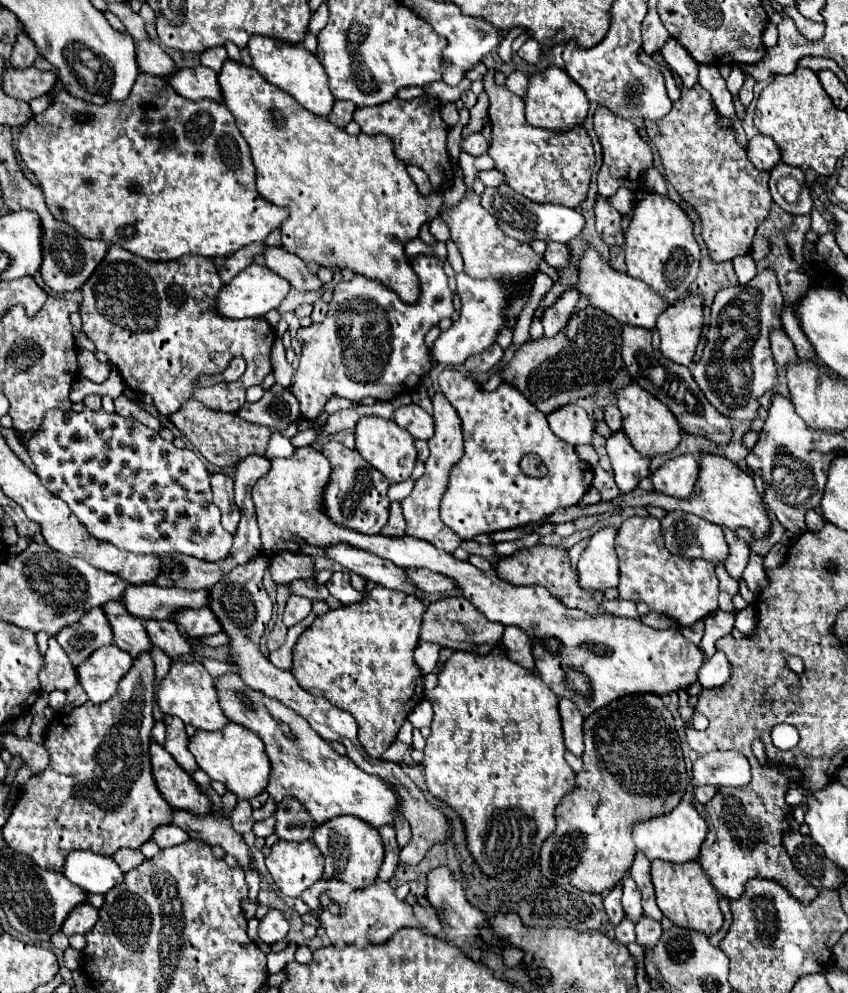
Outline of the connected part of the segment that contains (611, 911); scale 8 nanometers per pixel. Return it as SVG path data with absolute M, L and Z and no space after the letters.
M614 887L612 891L608 891L608 895L604 895L604 909L606 909L606 915L610 919L610 923L616 927L622 919L624 919L624 909L622 909L622 903L620 903L620 897L622 897L622 887Z

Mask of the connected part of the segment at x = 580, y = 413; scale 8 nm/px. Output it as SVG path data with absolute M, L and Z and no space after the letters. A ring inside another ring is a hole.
M564 405L564 409L550 413L548 423L554 435L570 445L580 445L580 443L590 445L592 443L594 423L588 417L588 413L578 405Z

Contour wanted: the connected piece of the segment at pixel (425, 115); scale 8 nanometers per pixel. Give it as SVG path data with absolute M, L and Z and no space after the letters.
M422 95L412 101L402 101L394 97L384 105L376 105L372 109L356 109L354 121L360 125L362 133L382 133L394 141L394 153L406 165L416 165L424 169L430 177L434 189L444 189L446 183L454 179L454 167L446 151L446 135L448 125L440 117L442 103L430 95Z

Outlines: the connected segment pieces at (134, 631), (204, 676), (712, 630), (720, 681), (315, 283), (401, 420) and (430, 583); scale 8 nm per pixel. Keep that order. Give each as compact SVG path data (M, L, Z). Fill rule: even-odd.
M120 601L108 603L104 607L104 611L108 613L108 621L110 621L112 631L114 631L114 643L120 649L128 651L134 659L140 653L150 653L152 643L150 643L150 639L146 635L146 629L144 629L140 619L128 615Z
M174 663L158 689L158 705L166 715L176 715L186 725L194 725L196 729L204 731L218 731L230 723L220 709L214 679L210 677L202 663L198 663L198 669L190 667L188 663Z
M718 609L716 613L708 615L704 621L706 621L706 633L704 633L702 641L700 641L700 649L708 657L708 655L712 655L716 651L716 641L720 637L726 637L726 635L732 633L734 617L730 613L724 613L724 611Z
M716 651L708 661L704 661L698 681L706 689L712 689L712 687L722 687L726 681L730 681L730 677L732 677L732 667L726 655L722 651Z
M266 247L264 251L264 257L266 257L266 263L268 267L284 277L290 287L298 289L298 291L316 291L316 289L322 289L322 281L308 271L308 267L304 265L304 261L280 247Z
M406 405L394 411L394 421L414 439L430 439L434 435L434 419L420 405Z
M414 569L414 571L408 571L408 575L412 577L412 583L424 593L442 593L456 587L456 581L452 577L446 577L442 573L428 571L428 569Z

